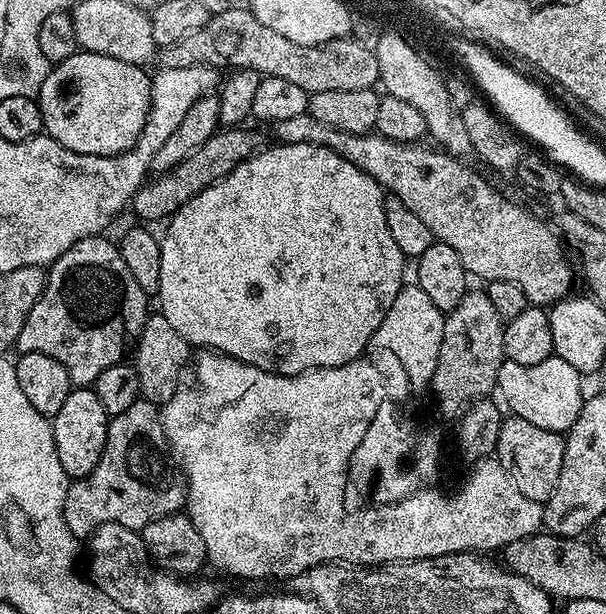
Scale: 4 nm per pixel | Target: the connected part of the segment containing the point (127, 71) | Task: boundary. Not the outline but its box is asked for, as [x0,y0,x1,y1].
[38,51,152,157]

